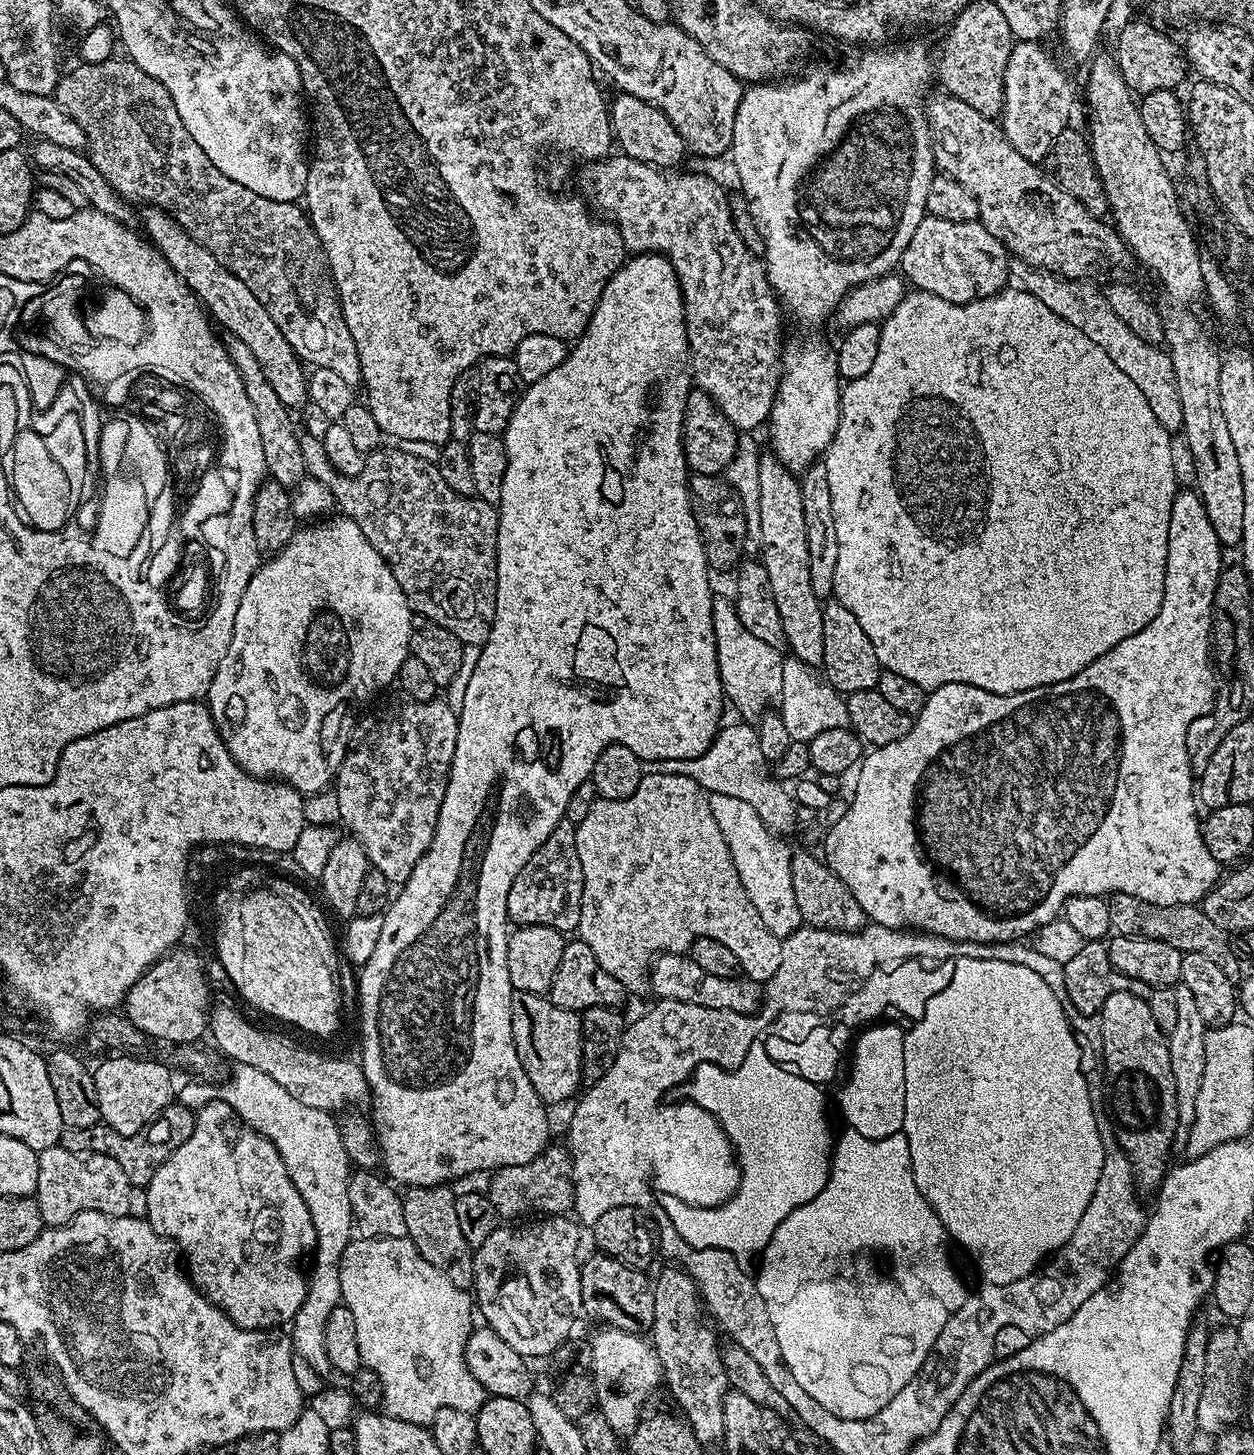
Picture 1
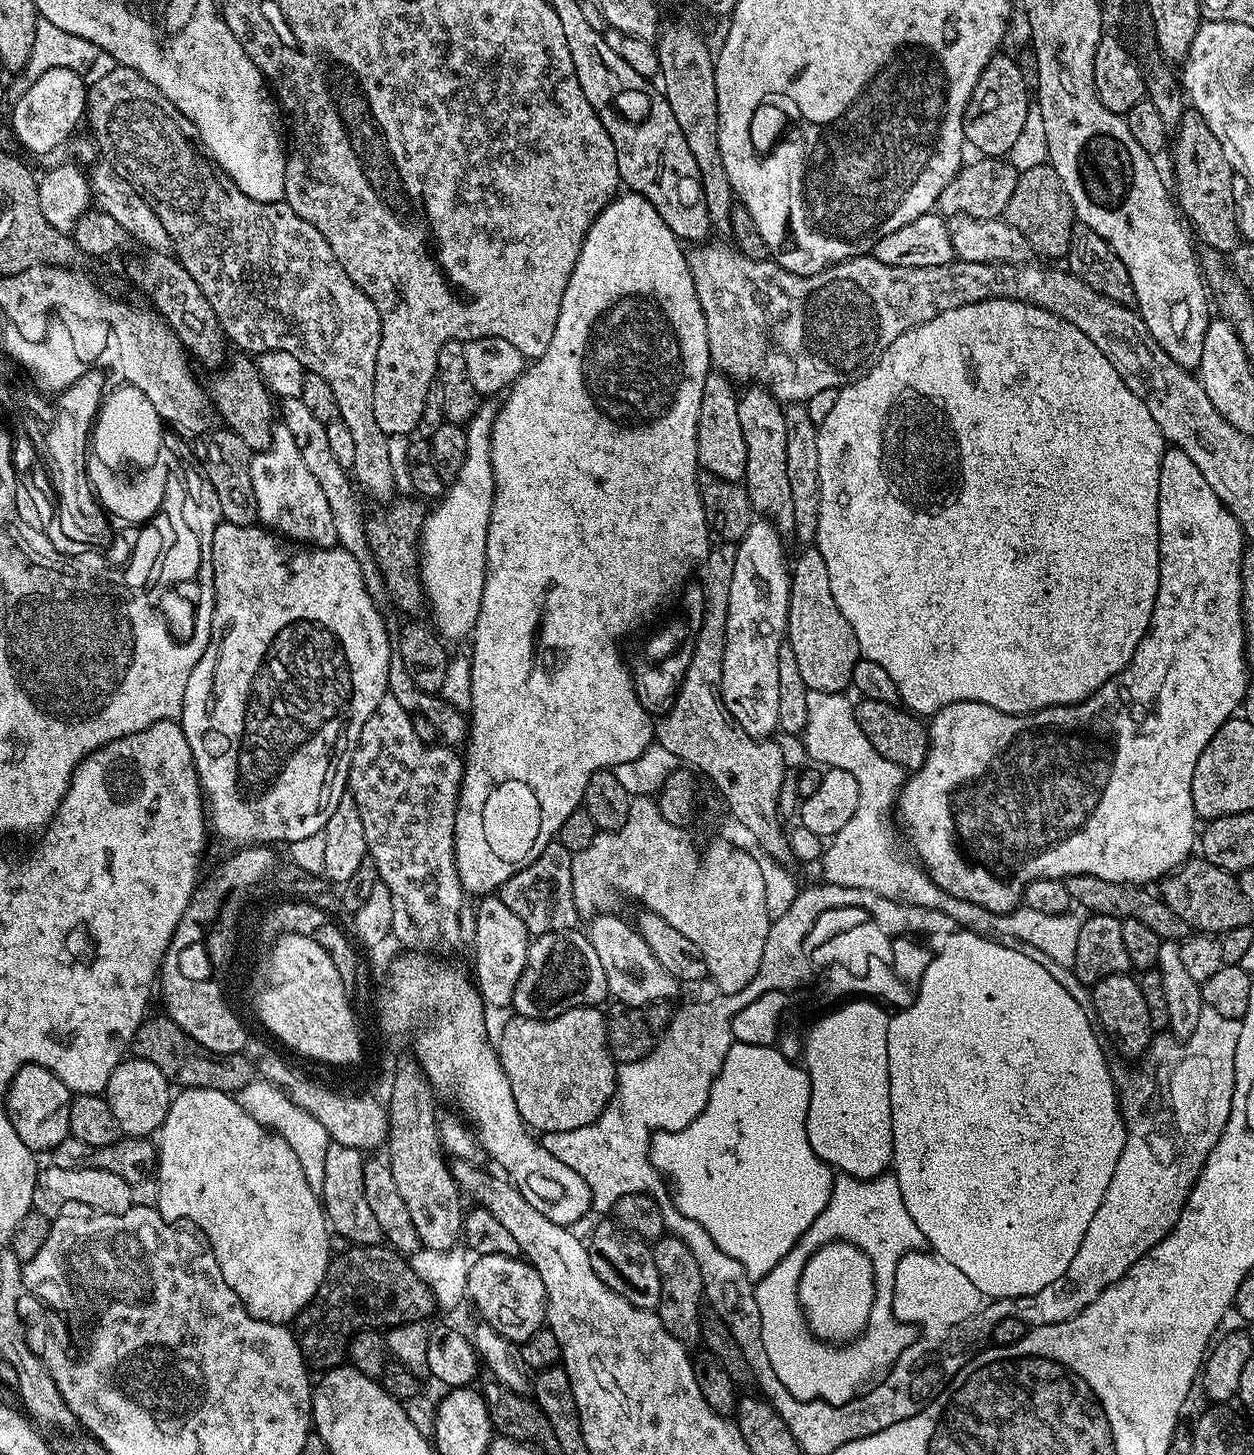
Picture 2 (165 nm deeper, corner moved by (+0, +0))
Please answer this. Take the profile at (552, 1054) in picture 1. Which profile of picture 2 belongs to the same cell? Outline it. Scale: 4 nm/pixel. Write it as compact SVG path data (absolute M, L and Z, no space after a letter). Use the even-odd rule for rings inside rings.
M592 1006L589 1012L578 1012L571 1008L547 1018L516 1014L513 1015L513 1020L505 1022L504 1029L500 1032L500 1044L498 1040L500 1065L508 1076L518 1112L522 1114L529 1129L540 1134L578 1130L579 1127L594 1123L606 1107L616 1087L617 1069L608 1053L610 1045L606 1016L600 1011L599 1007Z

